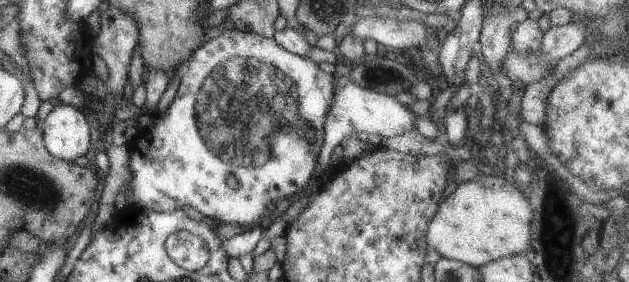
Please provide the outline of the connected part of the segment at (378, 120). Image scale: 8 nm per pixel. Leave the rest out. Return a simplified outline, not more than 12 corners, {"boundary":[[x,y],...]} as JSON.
{"boundary":[[332,77],[316,169],[300,191],[274,203],[274,218],[330,167],[347,135],[391,138],[418,116],[394,96]]}

